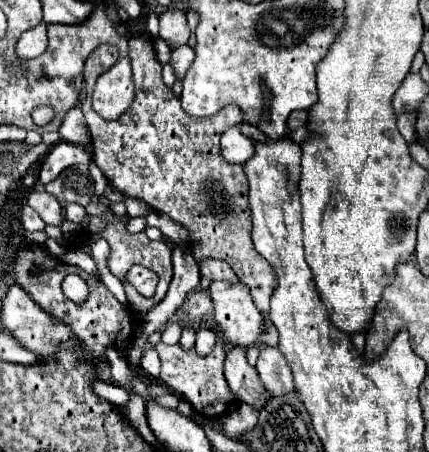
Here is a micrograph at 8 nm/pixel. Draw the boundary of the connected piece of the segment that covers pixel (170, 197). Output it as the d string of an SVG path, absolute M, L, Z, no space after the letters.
M132 37L128 41L128 55L134 75L134 101L116 121L106 121L92 109L92 89L86 85L88 97L82 111L92 135L94 163L102 169L112 189L124 197L140 199L188 227L196 261L202 257L224 259L238 279L250 287L256 307L266 315L274 275L250 239L248 181L242 165L230 165L220 155L220 135L243 120L240 107L228 105L212 117L192 117L180 107L174 91L164 85L162 63L156 59L150 41Z

